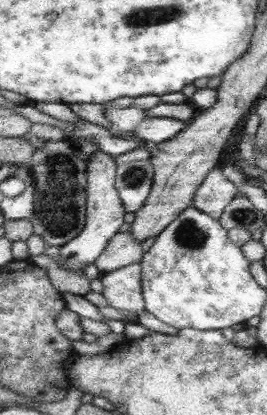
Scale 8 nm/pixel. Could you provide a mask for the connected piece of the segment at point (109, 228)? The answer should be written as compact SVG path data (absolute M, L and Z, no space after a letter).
M98 149L87 160L88 189L87 189L87 224L83 232L61 247L58 263L67 270L82 273L82 267L88 263L95 263L101 253L109 247L110 240L117 235L120 227L124 225L126 215L125 205L117 189L116 159L109 153Z

